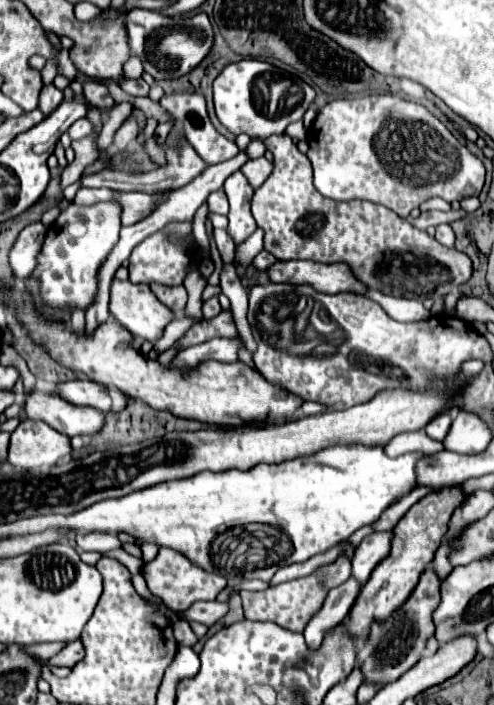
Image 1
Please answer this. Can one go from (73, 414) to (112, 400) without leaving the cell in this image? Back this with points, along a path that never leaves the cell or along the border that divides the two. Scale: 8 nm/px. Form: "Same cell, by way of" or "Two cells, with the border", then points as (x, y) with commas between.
Two cells, with the border (54, 391), (59, 396), (62, 396), (63, 400), (70, 401), (71, 404), (93, 407), (94, 409), (98, 409), (98, 411), (101, 411), (105, 414)

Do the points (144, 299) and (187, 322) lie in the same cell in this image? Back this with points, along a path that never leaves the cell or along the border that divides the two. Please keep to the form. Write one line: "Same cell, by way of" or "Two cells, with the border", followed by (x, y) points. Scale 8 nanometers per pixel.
Two cells, with the border (155, 342), (163, 336), (165, 328), (175, 319), (175, 316)

